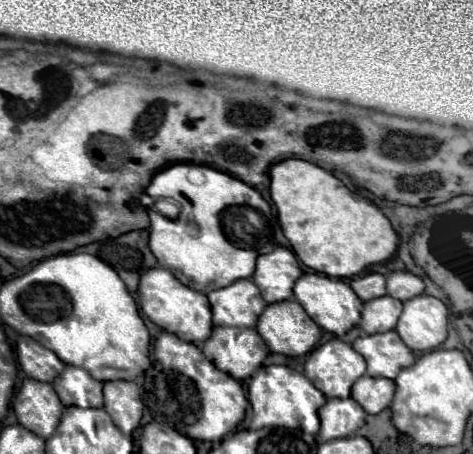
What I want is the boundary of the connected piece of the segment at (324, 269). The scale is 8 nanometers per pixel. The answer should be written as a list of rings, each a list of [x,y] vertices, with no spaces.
[[[286,159],[272,167],[270,179],[280,227],[306,267],[328,277],[352,279],[368,265],[384,263],[396,253],[398,235],[388,217],[346,185],[338,185],[342,181],[330,171],[302,159]]]

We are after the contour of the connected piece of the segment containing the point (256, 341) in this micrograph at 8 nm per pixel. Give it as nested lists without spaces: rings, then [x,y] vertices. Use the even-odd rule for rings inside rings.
[[[214,327],[202,351],[220,371],[238,381],[248,379],[268,355],[268,347],[256,329],[240,327]]]

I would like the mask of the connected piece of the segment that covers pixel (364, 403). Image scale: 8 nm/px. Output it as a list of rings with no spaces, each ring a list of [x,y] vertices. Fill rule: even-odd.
[[[362,375],[352,385],[352,399],[358,401],[358,405],[366,413],[380,413],[384,411],[394,397],[394,381],[390,379],[376,379],[370,375]]]

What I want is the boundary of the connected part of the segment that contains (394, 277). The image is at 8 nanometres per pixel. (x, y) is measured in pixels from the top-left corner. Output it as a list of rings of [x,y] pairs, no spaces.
[[[394,271],[388,275],[388,295],[400,301],[408,301],[424,293],[424,281],[410,271]]]

